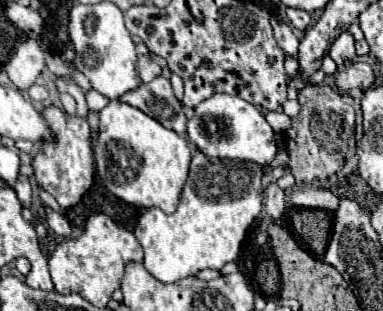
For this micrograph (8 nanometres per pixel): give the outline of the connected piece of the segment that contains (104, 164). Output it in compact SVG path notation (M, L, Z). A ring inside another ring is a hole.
M111 101L101 109L99 119L99 139L93 147L93 155L101 183L125 203L145 209L157 207L165 213L173 213L179 205L181 189L189 173L191 149L187 139L165 129L143 111L119 101Z

